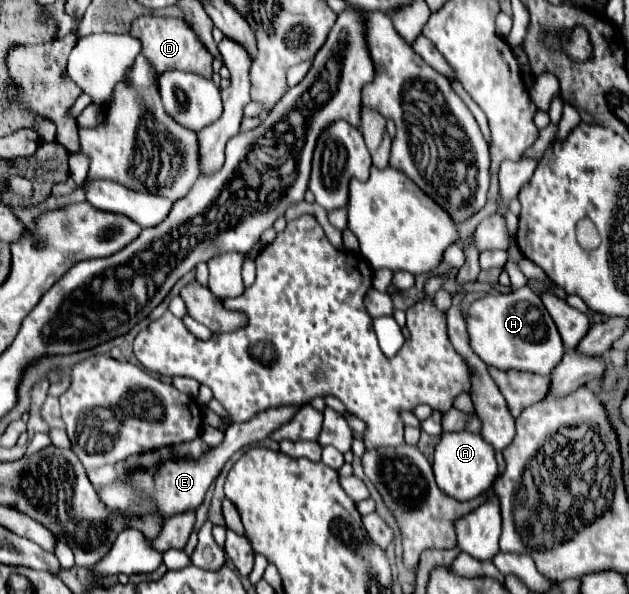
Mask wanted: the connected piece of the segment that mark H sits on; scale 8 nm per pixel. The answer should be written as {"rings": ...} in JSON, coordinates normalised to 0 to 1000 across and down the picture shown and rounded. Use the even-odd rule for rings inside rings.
{"rings":[[[839,480],[817,487],[804,497],[776,497],[754,507],[747,513],[741,544],[750,588],[763,598],[763,604],[773,614],[801,625],[824,621],[855,631],[874,631],[874,625],[887,614],[890,601],[897,598],[897,577],[874,527]]]}

